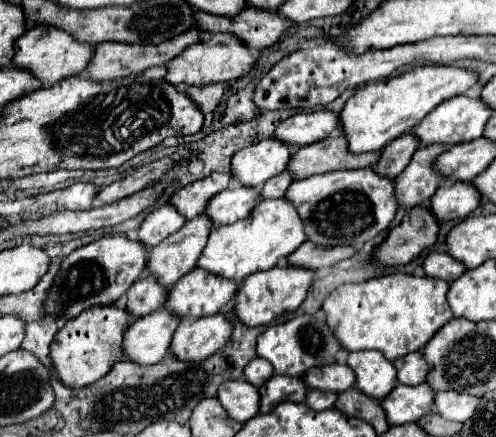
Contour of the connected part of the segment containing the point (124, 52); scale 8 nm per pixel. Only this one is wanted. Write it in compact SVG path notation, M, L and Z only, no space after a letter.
M193 28L183 32L181 36L175 36L173 40L165 40L161 44L123 44L123 42L101 42L95 46L95 56L91 58L89 66L87 66L87 76L91 80L117 80L117 78L125 78L129 74L137 74L143 72L151 66L163 66L169 64L175 56L179 56L187 46L201 42L201 38L205 38L205 32Z

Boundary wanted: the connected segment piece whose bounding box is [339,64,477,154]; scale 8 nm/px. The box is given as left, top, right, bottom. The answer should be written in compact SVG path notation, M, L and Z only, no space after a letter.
M429 64L415 66L413 70L383 82L361 86L339 112L339 126L343 136L347 138L347 150L351 154L381 150L385 144L389 144L403 132L409 132L413 124L425 118L437 104L463 94L475 82L477 74L471 70Z

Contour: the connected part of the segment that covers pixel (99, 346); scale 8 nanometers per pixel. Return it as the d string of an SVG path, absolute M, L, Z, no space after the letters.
M97 308L97 312L81 312L73 324L65 324L51 342L51 360L59 382L67 388L85 388L97 382L111 364L121 356L121 332L129 326L133 316L119 308Z

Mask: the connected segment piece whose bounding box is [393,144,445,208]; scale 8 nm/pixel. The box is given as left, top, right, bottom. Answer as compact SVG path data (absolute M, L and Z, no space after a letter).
M433 144L433 148L419 148L413 154L409 166L393 180L399 206L413 208L429 204L429 196L433 196L437 184L443 182L443 178L431 170L431 164L435 156L439 156L443 150L445 146Z

